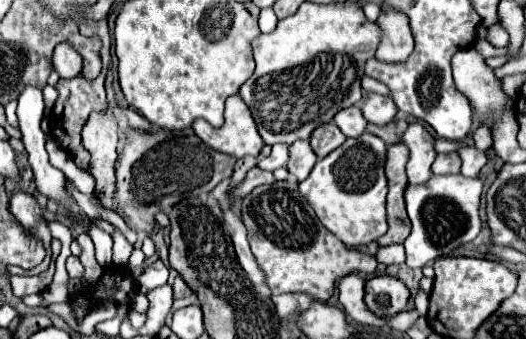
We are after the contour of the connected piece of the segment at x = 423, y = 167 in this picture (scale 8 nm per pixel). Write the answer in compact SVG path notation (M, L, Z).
M411 123L403 135L403 143L409 147L411 157L407 163L409 185L423 185L431 179L431 165L437 157L433 149L433 137L421 123Z

